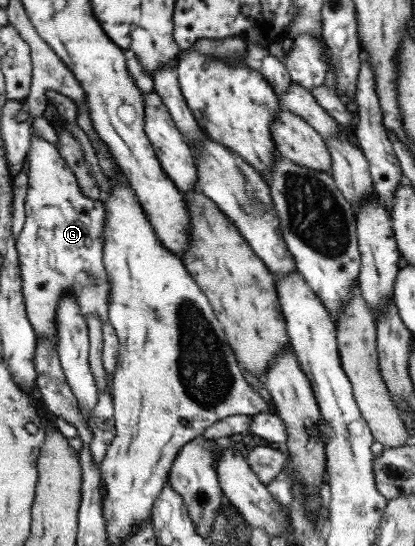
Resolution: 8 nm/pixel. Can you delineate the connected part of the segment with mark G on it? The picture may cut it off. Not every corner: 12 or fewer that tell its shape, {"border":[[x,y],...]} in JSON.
{"border":[[32,129],[17,237],[27,316],[59,341],[69,289],[111,323],[107,203]]}

